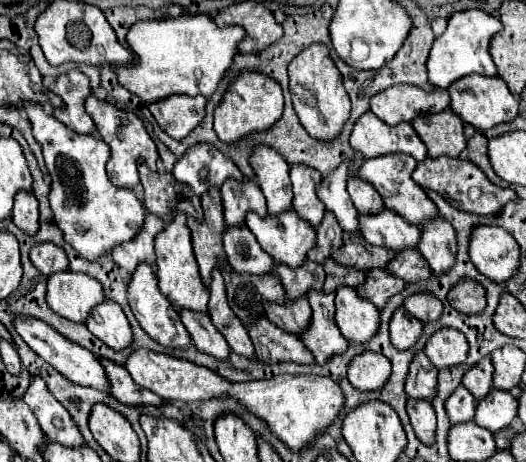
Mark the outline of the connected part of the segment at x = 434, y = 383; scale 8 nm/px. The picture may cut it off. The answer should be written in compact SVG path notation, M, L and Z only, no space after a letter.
M416 353L406 379L408 397L432 401L438 391L436 387L438 387L438 369L428 361L424 353Z

